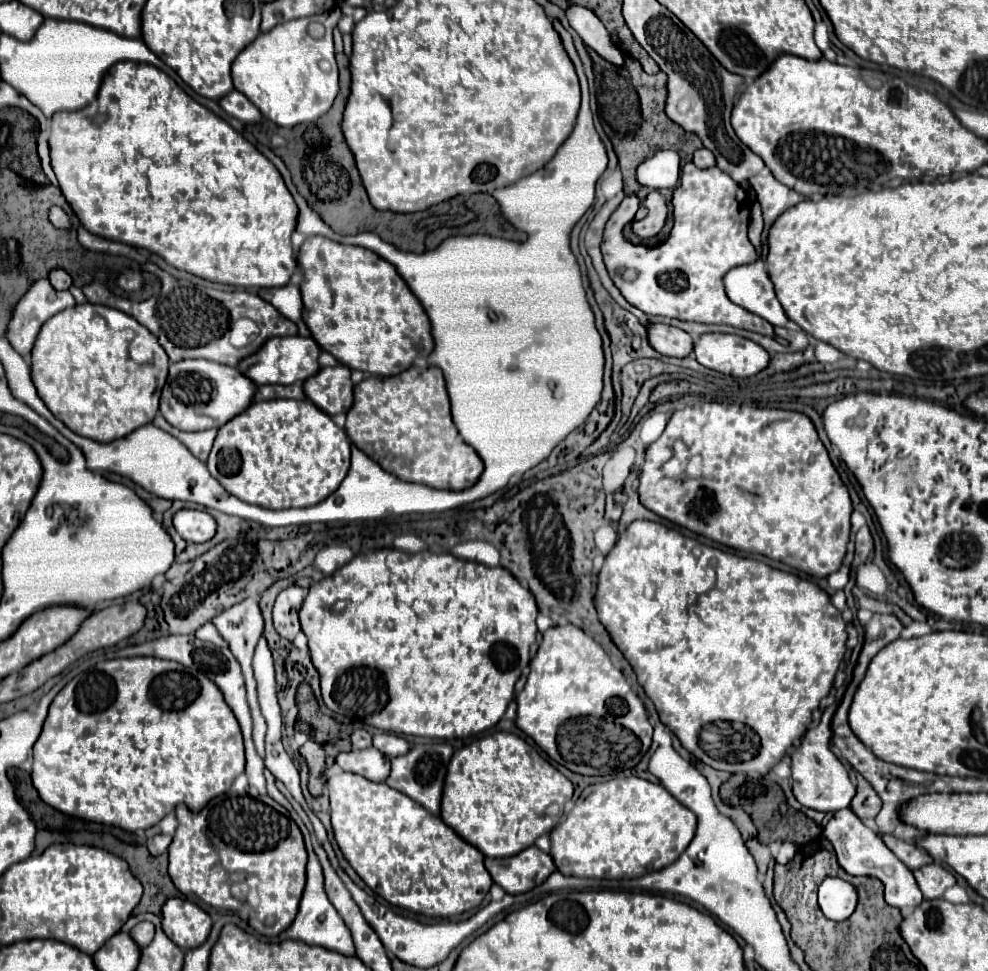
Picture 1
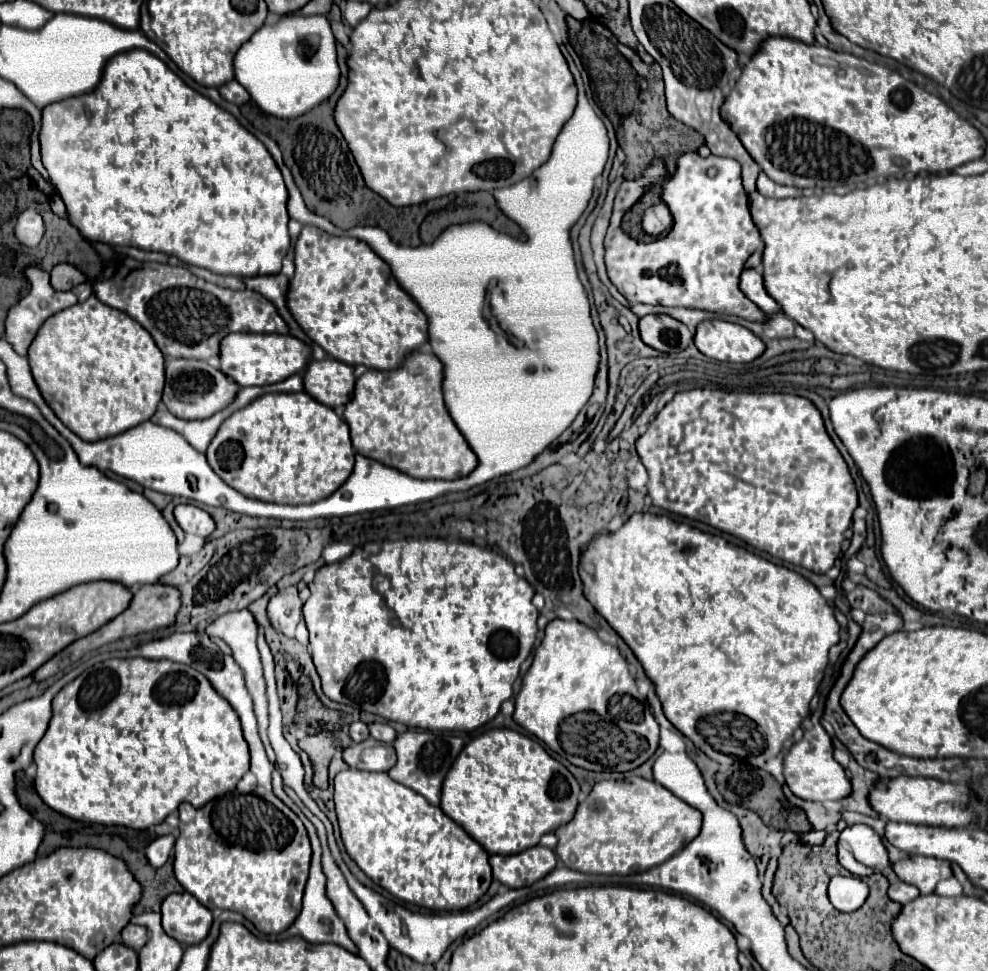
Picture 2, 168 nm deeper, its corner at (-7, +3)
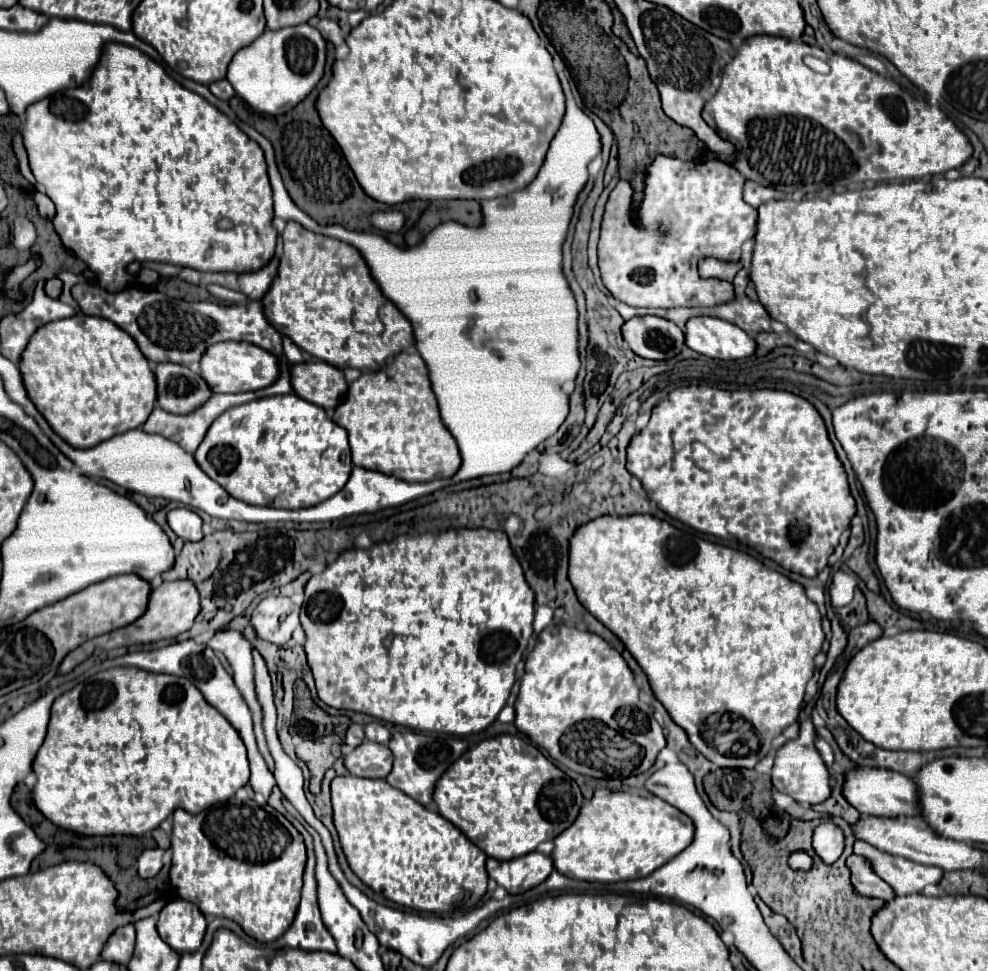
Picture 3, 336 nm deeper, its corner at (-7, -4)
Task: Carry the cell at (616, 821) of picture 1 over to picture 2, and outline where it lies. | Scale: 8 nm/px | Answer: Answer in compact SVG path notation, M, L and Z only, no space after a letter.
M632 776L628 780L604 780L592 788L588 798L578 806L576 816L554 832L558 836L556 856L564 862L564 866L586 874L646 872L658 864L664 864L688 842L692 842L698 836L700 826L702 814L680 798L676 798L658 782L650 782L638 776Z

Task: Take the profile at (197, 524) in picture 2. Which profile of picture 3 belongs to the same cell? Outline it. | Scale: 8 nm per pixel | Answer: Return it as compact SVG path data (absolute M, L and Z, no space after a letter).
M186 507L172 509L172 511L168 511L166 519L168 519L170 529L184 541L200 541L202 539L202 519L194 511L190 511Z

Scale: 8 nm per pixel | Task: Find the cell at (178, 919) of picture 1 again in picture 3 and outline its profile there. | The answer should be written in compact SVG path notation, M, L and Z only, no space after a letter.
M184 899L170 901L158 917L158 935L178 953L196 951L204 939L206 919L202 911Z

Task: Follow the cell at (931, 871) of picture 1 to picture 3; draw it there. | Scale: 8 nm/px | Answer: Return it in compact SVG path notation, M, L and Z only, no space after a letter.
M856 841L854 843L854 853L866 859L876 875L880 875L896 895L910 895L910 893L920 893L928 883L938 883L944 875L940 867L930 867L930 865L920 865L914 861L908 861L904 857L894 857L886 855L884 851L878 851L876 847Z

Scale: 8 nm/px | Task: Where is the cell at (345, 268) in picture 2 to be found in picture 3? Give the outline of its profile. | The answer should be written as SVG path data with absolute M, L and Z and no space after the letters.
M294 221L286 223L282 241L284 255L278 265L278 275L274 277L274 287L270 287L270 295L260 299L260 303L272 327L290 337L302 351L338 369L354 367L360 371L378 371L378 367L388 363L388 359L414 345L410 321L380 293L368 265L354 247L344 241L312 233Z

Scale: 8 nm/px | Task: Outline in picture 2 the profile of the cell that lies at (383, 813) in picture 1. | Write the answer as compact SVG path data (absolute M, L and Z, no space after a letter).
M348 768L334 778L334 802L346 852L362 872L396 898L434 912L454 912L476 904L486 894L492 882L488 852L460 824L450 820L438 806L428 804L418 792L394 782L388 774Z

